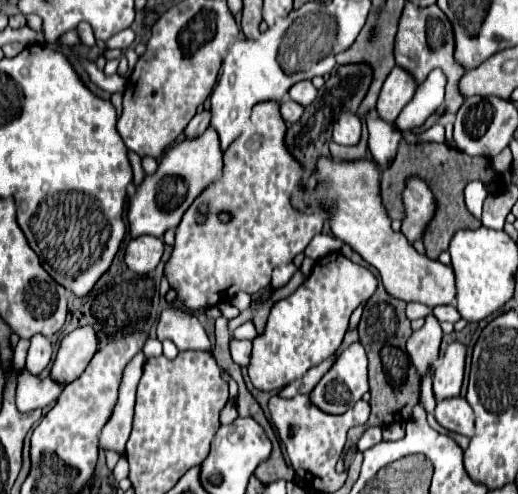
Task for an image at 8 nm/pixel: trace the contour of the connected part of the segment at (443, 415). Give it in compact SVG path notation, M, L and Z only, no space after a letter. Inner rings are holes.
M464 397L440 401L436 405L434 415L436 415L436 421L444 429L472 437L472 433L474 433L474 413L472 413L472 407L468 405L468 401Z

